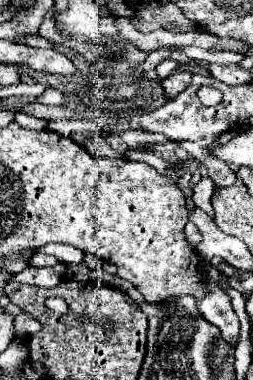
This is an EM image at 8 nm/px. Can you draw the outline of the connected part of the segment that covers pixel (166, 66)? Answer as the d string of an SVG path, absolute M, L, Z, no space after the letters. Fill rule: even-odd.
M167 58L156 67L156 73L159 74L160 82L169 76L178 66L178 62L172 58Z

